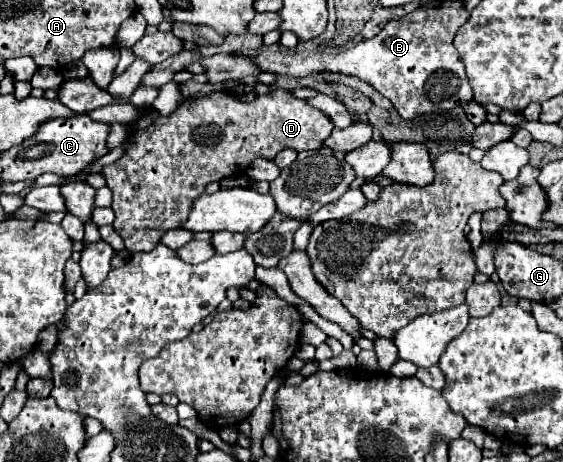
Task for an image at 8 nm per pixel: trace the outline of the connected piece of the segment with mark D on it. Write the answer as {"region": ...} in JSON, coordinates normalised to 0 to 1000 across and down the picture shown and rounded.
{"region":[[[483,188],[476,206],[455,206],[444,223],[426,219],[405,197],[380,197],[366,210],[327,214],[302,253],[288,253],[274,236],[256,240],[238,271],[238,288],[231,292],[234,314],[227,314],[220,340],[181,370],[188,400],[202,418],[202,496],[213,504],[231,548],[270,543],[295,500],[330,483],[341,439],[362,418],[362,405],[373,392],[433,374],[455,344],[487,344],[501,323],[568,323],[590,284],[593,266],[583,249],[554,232],[544,214],[529,214],[519,197],[497,188]]]}

